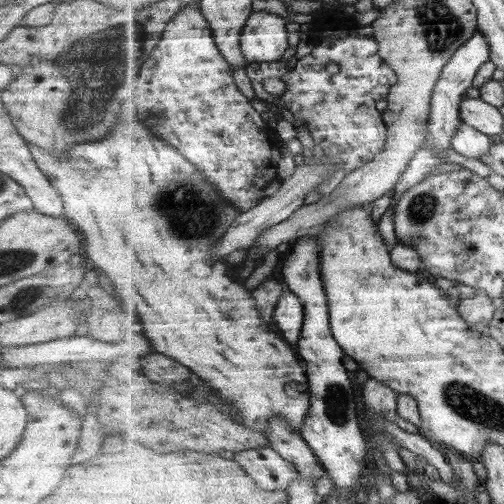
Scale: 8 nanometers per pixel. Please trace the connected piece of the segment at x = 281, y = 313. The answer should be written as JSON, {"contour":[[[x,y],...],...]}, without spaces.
{"contour":[[[287,288],[278,300],[274,322],[280,329],[282,337],[291,345],[296,345],[302,335],[302,326],[306,319],[306,308],[303,301]]]}

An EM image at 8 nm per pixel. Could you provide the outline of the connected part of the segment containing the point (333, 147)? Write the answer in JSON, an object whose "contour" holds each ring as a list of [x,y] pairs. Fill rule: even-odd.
{"contour":[[[355,27],[321,31],[320,34],[324,35],[325,44],[321,42],[313,47],[310,54],[297,60],[292,69],[289,69],[285,61],[248,63],[247,75],[251,78],[257,98],[271,108],[277,104],[285,106],[296,120],[304,122],[313,141],[321,147],[325,156],[342,162],[342,165],[323,180],[317,188],[320,194],[328,195],[344,181],[347,175],[375,160],[379,152],[385,150],[388,128],[384,118],[381,118],[382,112],[377,110],[377,102],[388,100],[390,89],[398,84],[398,74],[378,54],[377,42],[374,42],[371,37],[357,33]],[[331,62],[339,65],[340,71],[337,74],[327,72],[327,64]],[[265,78],[281,80],[286,86],[285,93],[275,96],[265,92],[265,86],[263,86]]]}

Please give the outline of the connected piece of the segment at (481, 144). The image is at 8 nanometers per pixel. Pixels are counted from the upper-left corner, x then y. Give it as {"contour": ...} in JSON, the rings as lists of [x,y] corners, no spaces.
{"contour":[[[463,122],[458,128],[458,133],[451,141],[452,148],[459,154],[471,158],[481,159],[485,155],[489,155],[491,146],[495,141],[491,142],[491,137],[469,124]]]}

